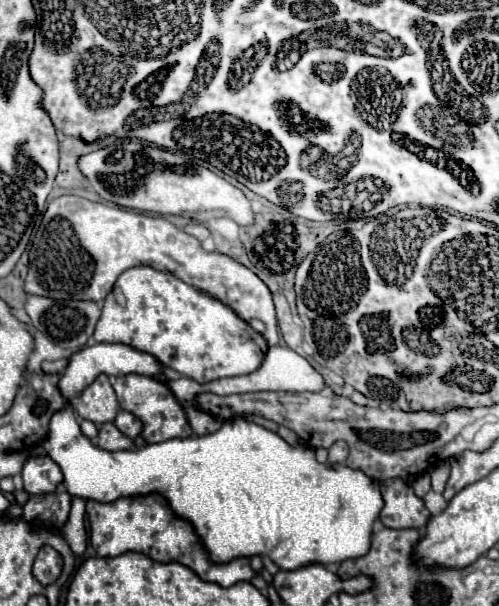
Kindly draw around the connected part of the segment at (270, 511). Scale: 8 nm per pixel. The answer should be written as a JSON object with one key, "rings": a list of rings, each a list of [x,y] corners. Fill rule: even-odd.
{"rings":[[[71,401],[63,409],[53,413],[49,421],[49,433],[43,441],[47,455],[61,467],[65,479],[63,485],[73,497],[93,499],[101,503],[115,501],[119,497],[163,493],[175,515],[193,523],[201,537],[211,561],[225,563],[237,557],[269,555],[281,569],[299,569],[305,565],[329,565],[345,559],[363,557],[369,551],[371,527],[383,509],[383,497],[379,483],[347,465],[323,465],[315,459],[311,447],[291,447],[277,433],[247,421],[245,417],[229,419],[219,431],[203,437],[169,439],[163,443],[145,445],[129,451],[105,451],[93,445],[79,429],[75,421]],[[237,489],[263,489],[261,493],[245,493]]]}

